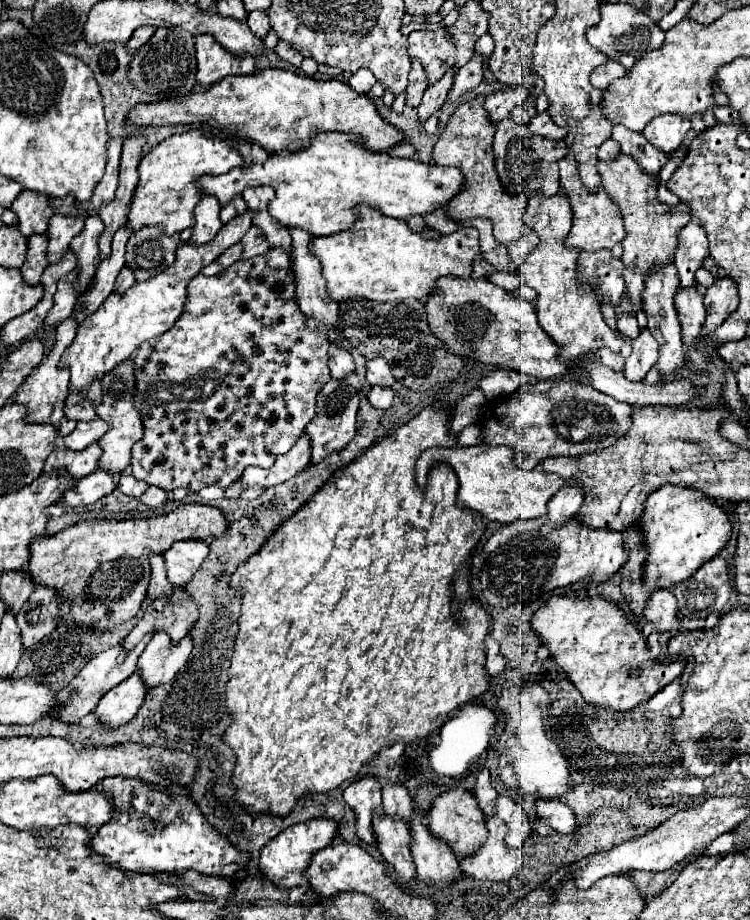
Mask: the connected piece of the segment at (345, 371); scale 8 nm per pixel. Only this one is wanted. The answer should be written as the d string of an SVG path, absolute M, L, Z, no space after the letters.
M330 346L330 370L332 378L346 378L350 372L354 372L354 360L348 350L342 346Z

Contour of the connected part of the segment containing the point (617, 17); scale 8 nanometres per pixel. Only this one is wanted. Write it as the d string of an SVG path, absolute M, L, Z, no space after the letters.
M602 2L600 12L602 12L600 24L590 28L586 32L586 38L594 48L604 52L608 58L620 62L624 68L630 70L630 66L634 66L634 62L638 62L638 58L644 58L648 52L658 50L662 46L664 30L650 16L642 14L642 10L638 10L630 4Z

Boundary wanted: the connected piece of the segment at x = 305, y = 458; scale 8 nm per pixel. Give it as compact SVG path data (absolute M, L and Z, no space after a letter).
M302 434L286 456L276 458L272 468L268 468L268 470L258 468L258 466L246 468L242 474L242 484L244 484L244 488L252 488L256 484L270 488L270 486L290 480L292 476L302 472L308 464L310 464L310 436Z

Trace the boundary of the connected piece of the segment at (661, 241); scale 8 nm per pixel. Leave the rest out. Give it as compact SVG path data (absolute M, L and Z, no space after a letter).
M618 154L612 162L598 162L598 174L602 178L602 186L606 188L608 196L614 198L624 216L624 226L626 226L626 238L622 240L624 254L624 280L626 280L626 290L630 296L630 302L634 306L642 306L640 294L644 290L644 276L654 264L670 262L674 258L676 250L676 236L678 230L690 220L690 206L684 206L682 202L676 206L668 206L658 200L658 186L660 186L660 176L650 178L650 174L642 174L642 166L634 162L634 158L626 154Z

